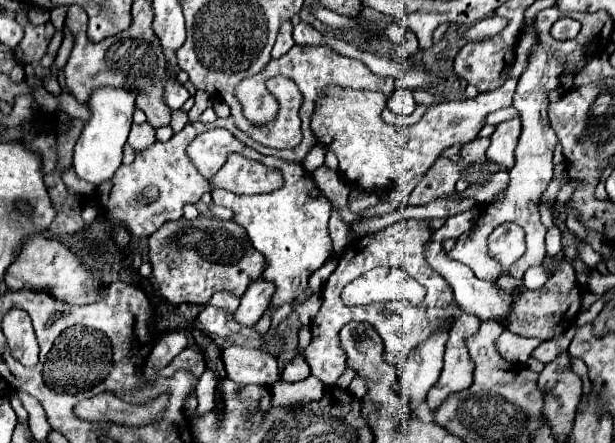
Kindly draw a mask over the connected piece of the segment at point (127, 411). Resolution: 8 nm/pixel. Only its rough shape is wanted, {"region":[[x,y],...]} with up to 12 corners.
{"region":[[113,393],[79,401],[83,421],[147,425],[163,411],[167,395],[147,407],[125,405]]}

